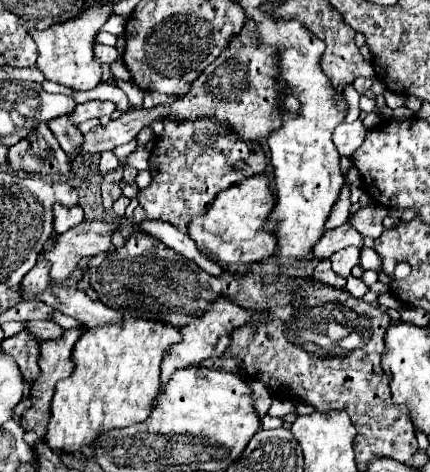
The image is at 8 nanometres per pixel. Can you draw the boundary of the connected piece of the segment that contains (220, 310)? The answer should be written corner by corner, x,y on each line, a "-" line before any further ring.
218,296
200,318
196,318
190,324
182,326
182,340
178,344
170,346
168,352
164,354
164,360
162,360
162,384
166,384
168,376
172,376
172,372
176,372
178,368
196,366
198,362
202,362
204,358
210,358
210,356
222,356
224,350
230,344
232,328
242,326
242,324
246,324
250,320
256,320
256,316
252,316
248,310
232,304
228,298

